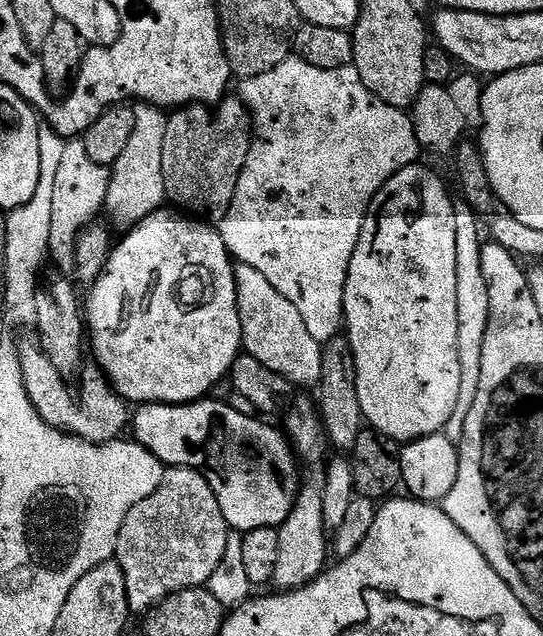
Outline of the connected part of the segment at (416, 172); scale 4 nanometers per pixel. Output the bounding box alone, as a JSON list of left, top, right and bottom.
[343,163,461,443]

